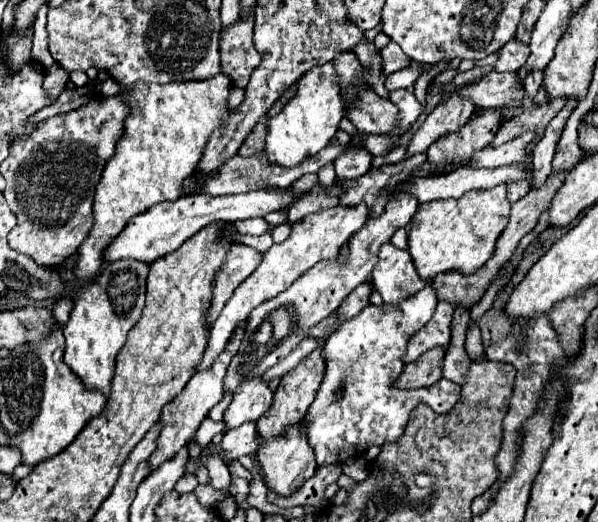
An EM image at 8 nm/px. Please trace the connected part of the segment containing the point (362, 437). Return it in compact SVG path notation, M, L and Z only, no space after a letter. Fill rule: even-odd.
M429 282L425 288L413 294L413 298L397 304L369 304L365 310L361 310L361 314L341 324L329 336L323 352L327 372L319 394L307 412L305 426L309 446L313 448L319 466L339 464L343 458L363 456L369 446L395 442L401 438L409 414L419 402L429 404L433 410L437 410L437 414L445 414L461 398L461 386L451 380L439 380L429 388L419 390L397 390L393 386L393 380L403 370L401 358L411 334L429 322L435 306L437 296ZM337 388L345 388L341 400L333 396Z

